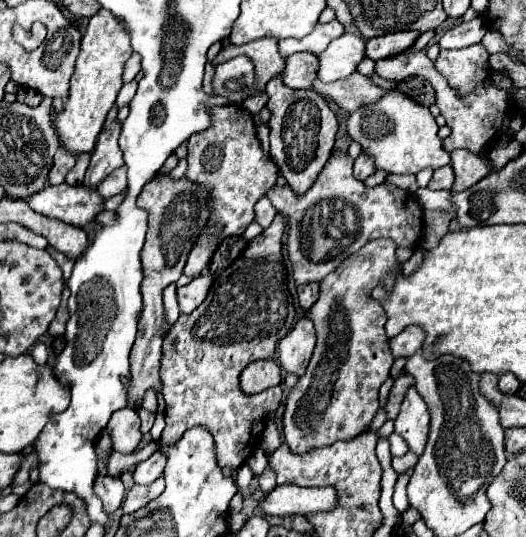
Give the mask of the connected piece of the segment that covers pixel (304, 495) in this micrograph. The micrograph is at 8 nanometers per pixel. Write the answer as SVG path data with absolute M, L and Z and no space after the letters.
M283 485L275 487L263 501L261 511L265 515L311 515L325 513L337 505L337 493L331 487L299 487Z

